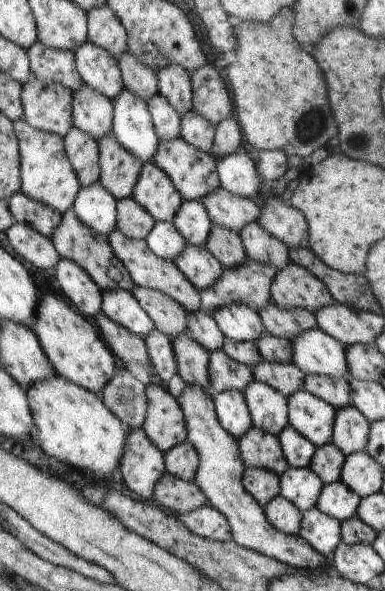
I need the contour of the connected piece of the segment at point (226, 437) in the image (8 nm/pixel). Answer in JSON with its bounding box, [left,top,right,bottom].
[177,384,331,571]

